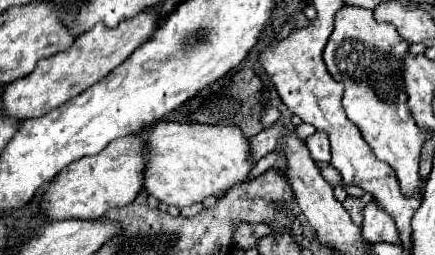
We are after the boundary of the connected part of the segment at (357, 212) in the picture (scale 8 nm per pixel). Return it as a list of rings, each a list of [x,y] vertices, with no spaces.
[[[365,193],[363,197],[347,197],[347,199],[343,201],[343,207],[347,209],[347,213],[351,215],[351,219],[353,219],[355,225],[361,227],[361,223],[363,223],[363,209],[365,209],[365,205],[367,205],[371,199],[373,199],[373,197],[371,197],[369,193]]]

